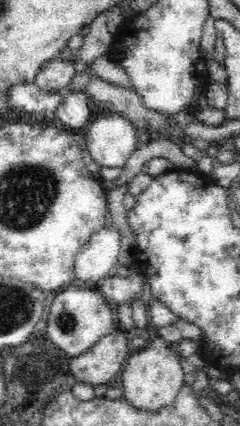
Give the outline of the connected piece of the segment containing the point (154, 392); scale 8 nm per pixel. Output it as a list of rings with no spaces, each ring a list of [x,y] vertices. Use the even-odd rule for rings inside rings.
[[[157,335],[145,348],[133,351],[128,356],[119,377],[123,382],[122,397],[137,409],[157,410],[171,405],[180,389],[190,380],[179,364],[178,354],[169,345],[170,342]]]

